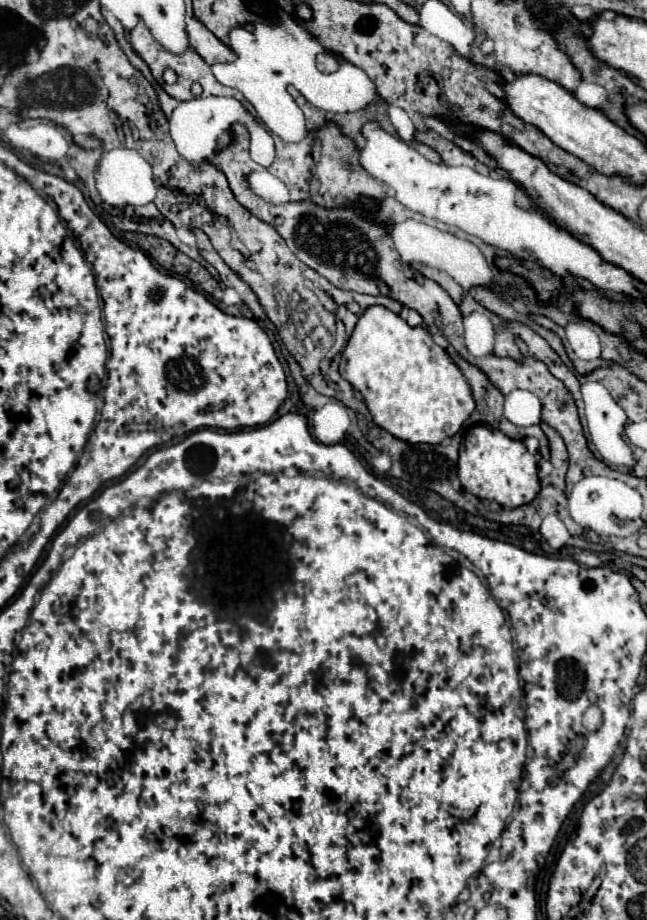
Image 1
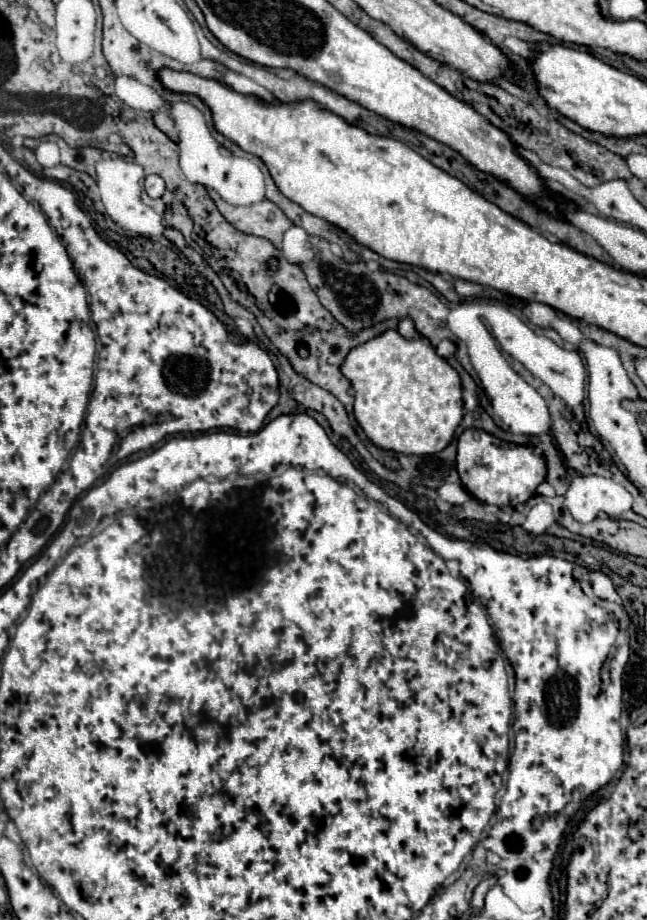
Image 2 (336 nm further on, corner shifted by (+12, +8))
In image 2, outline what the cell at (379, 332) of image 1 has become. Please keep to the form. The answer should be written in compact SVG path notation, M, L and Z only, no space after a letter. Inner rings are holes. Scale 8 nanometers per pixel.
M396 330L350 350L342 374L354 388L354 418L370 442L400 454L438 454L454 438L464 416L458 372L436 354L426 338L406 340Z

